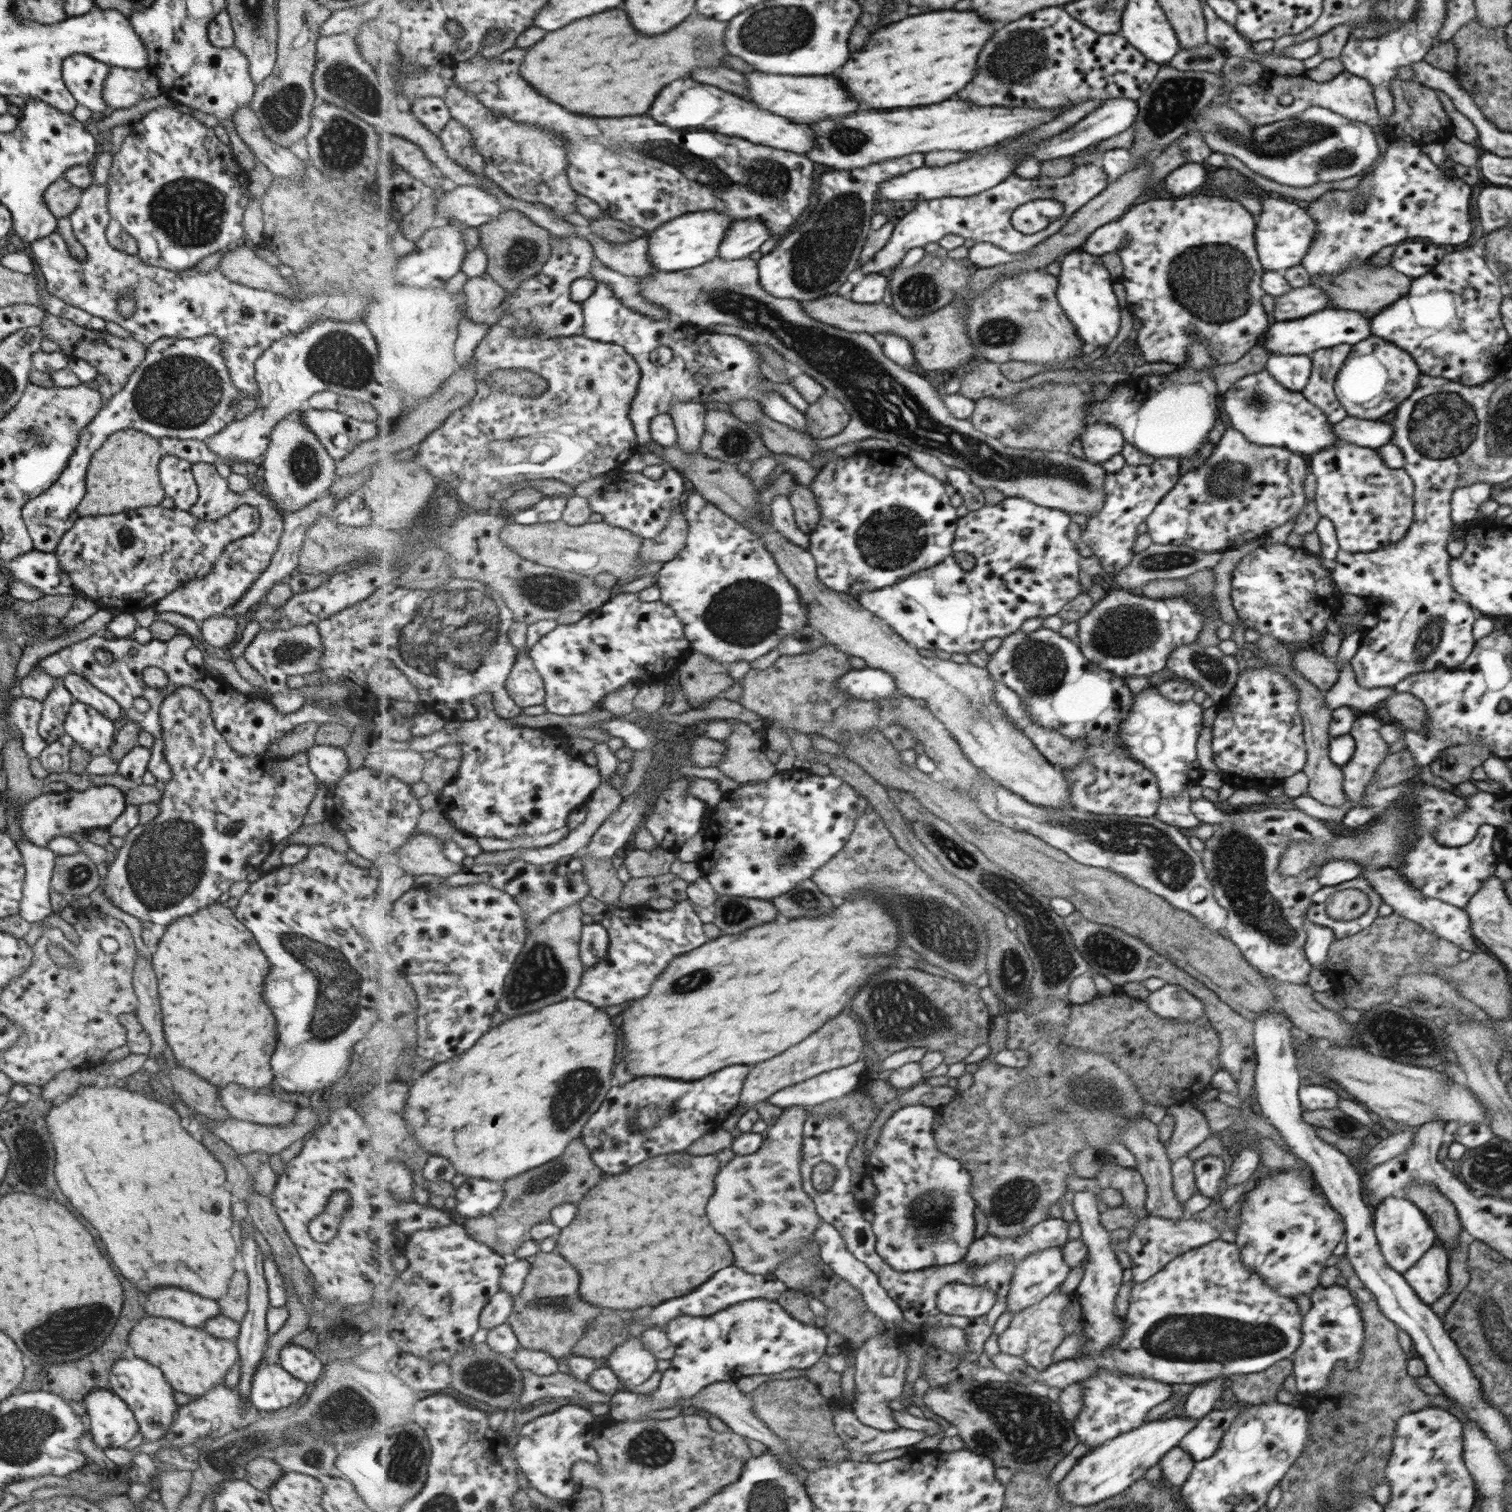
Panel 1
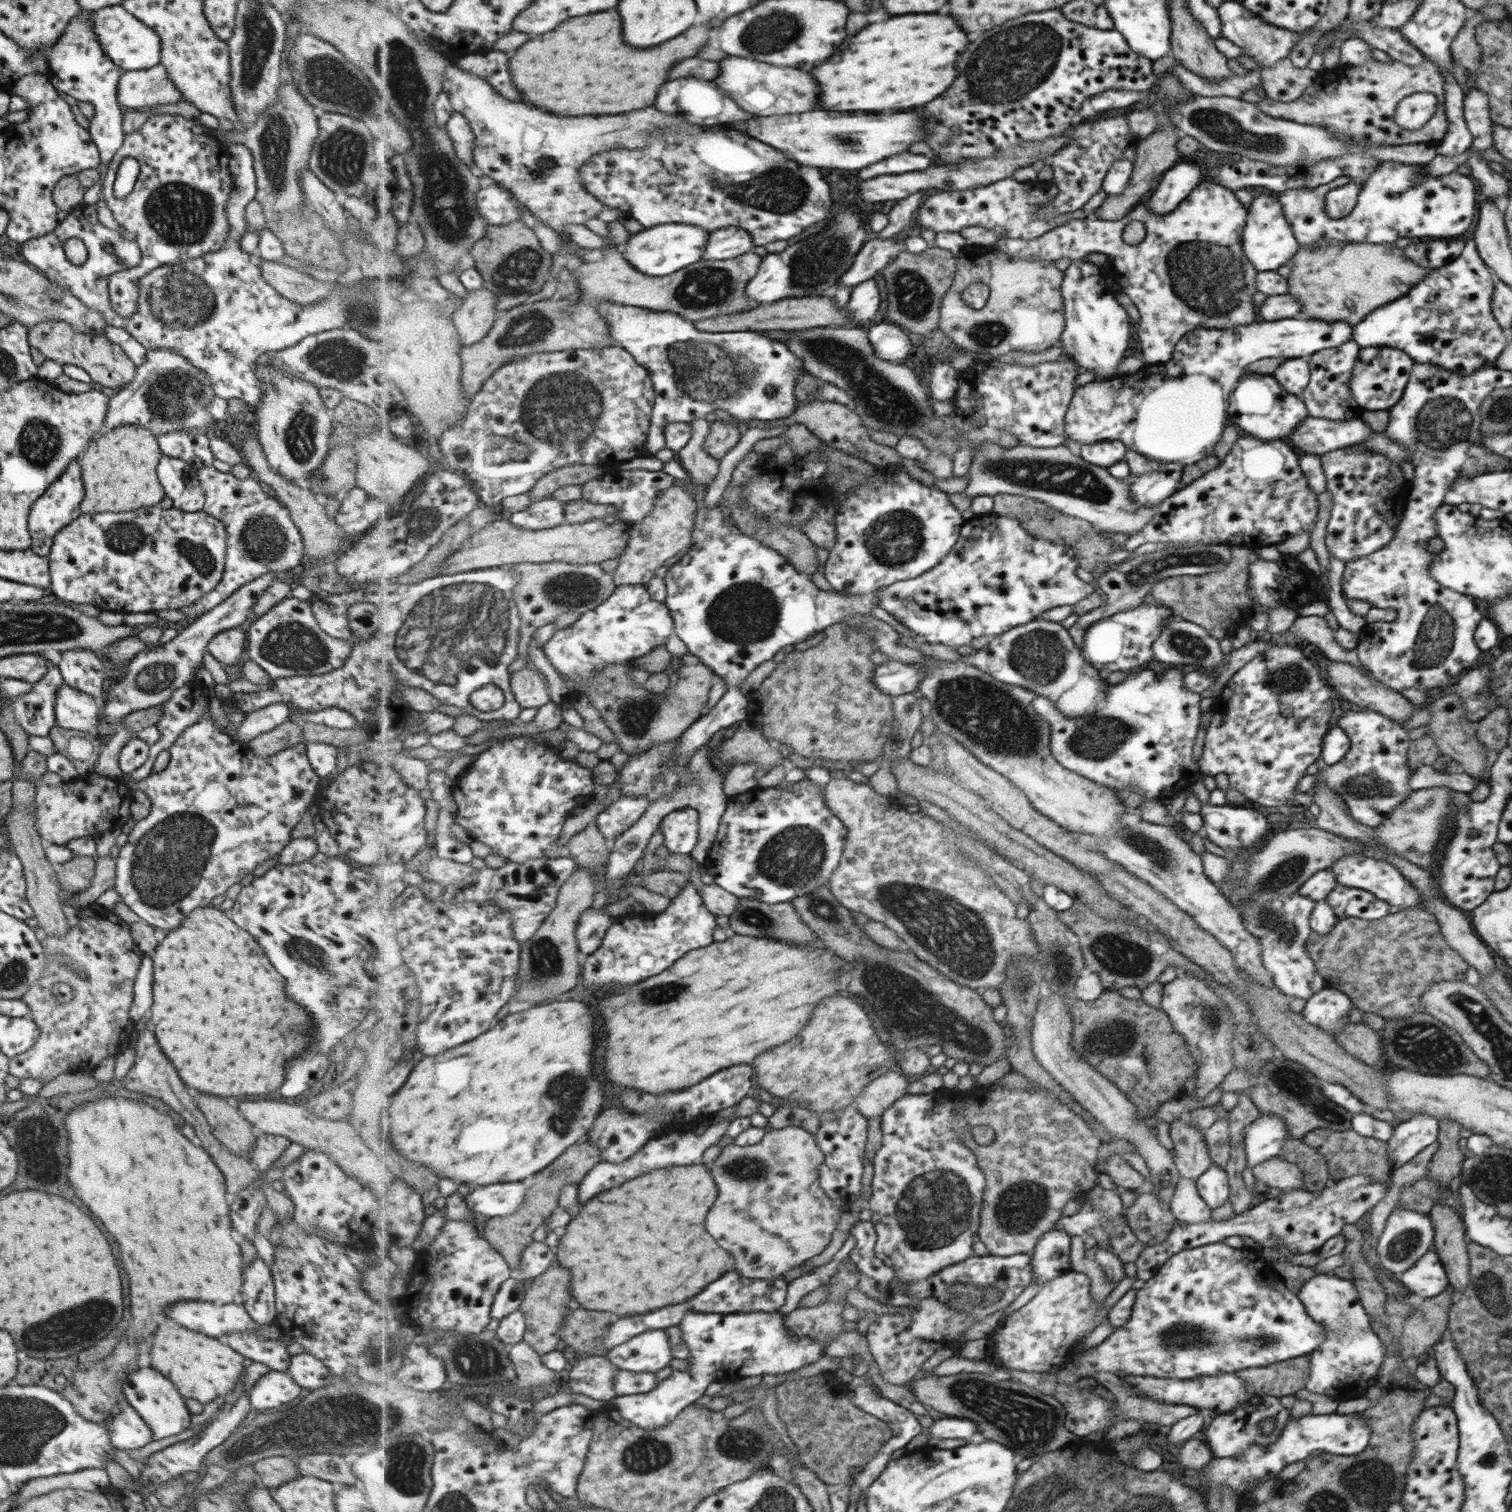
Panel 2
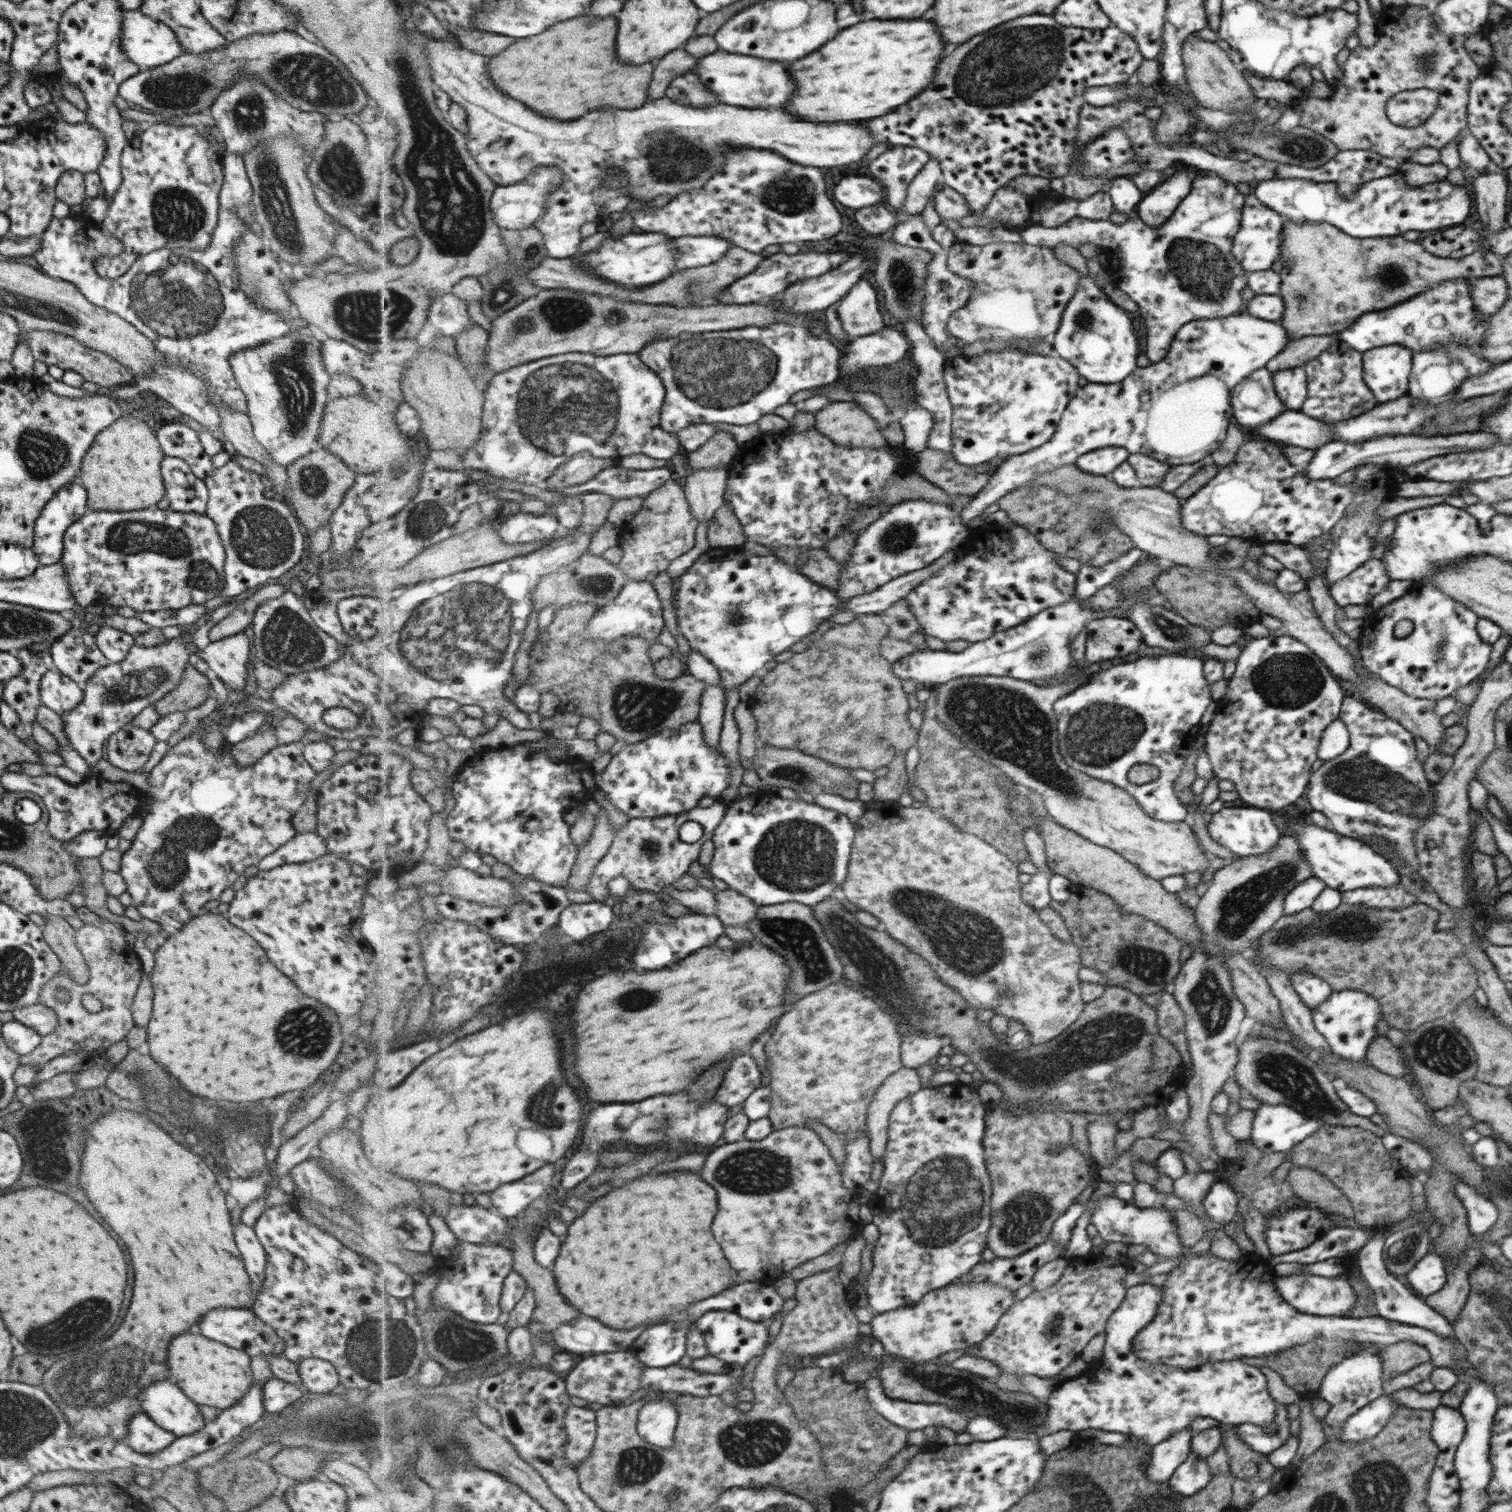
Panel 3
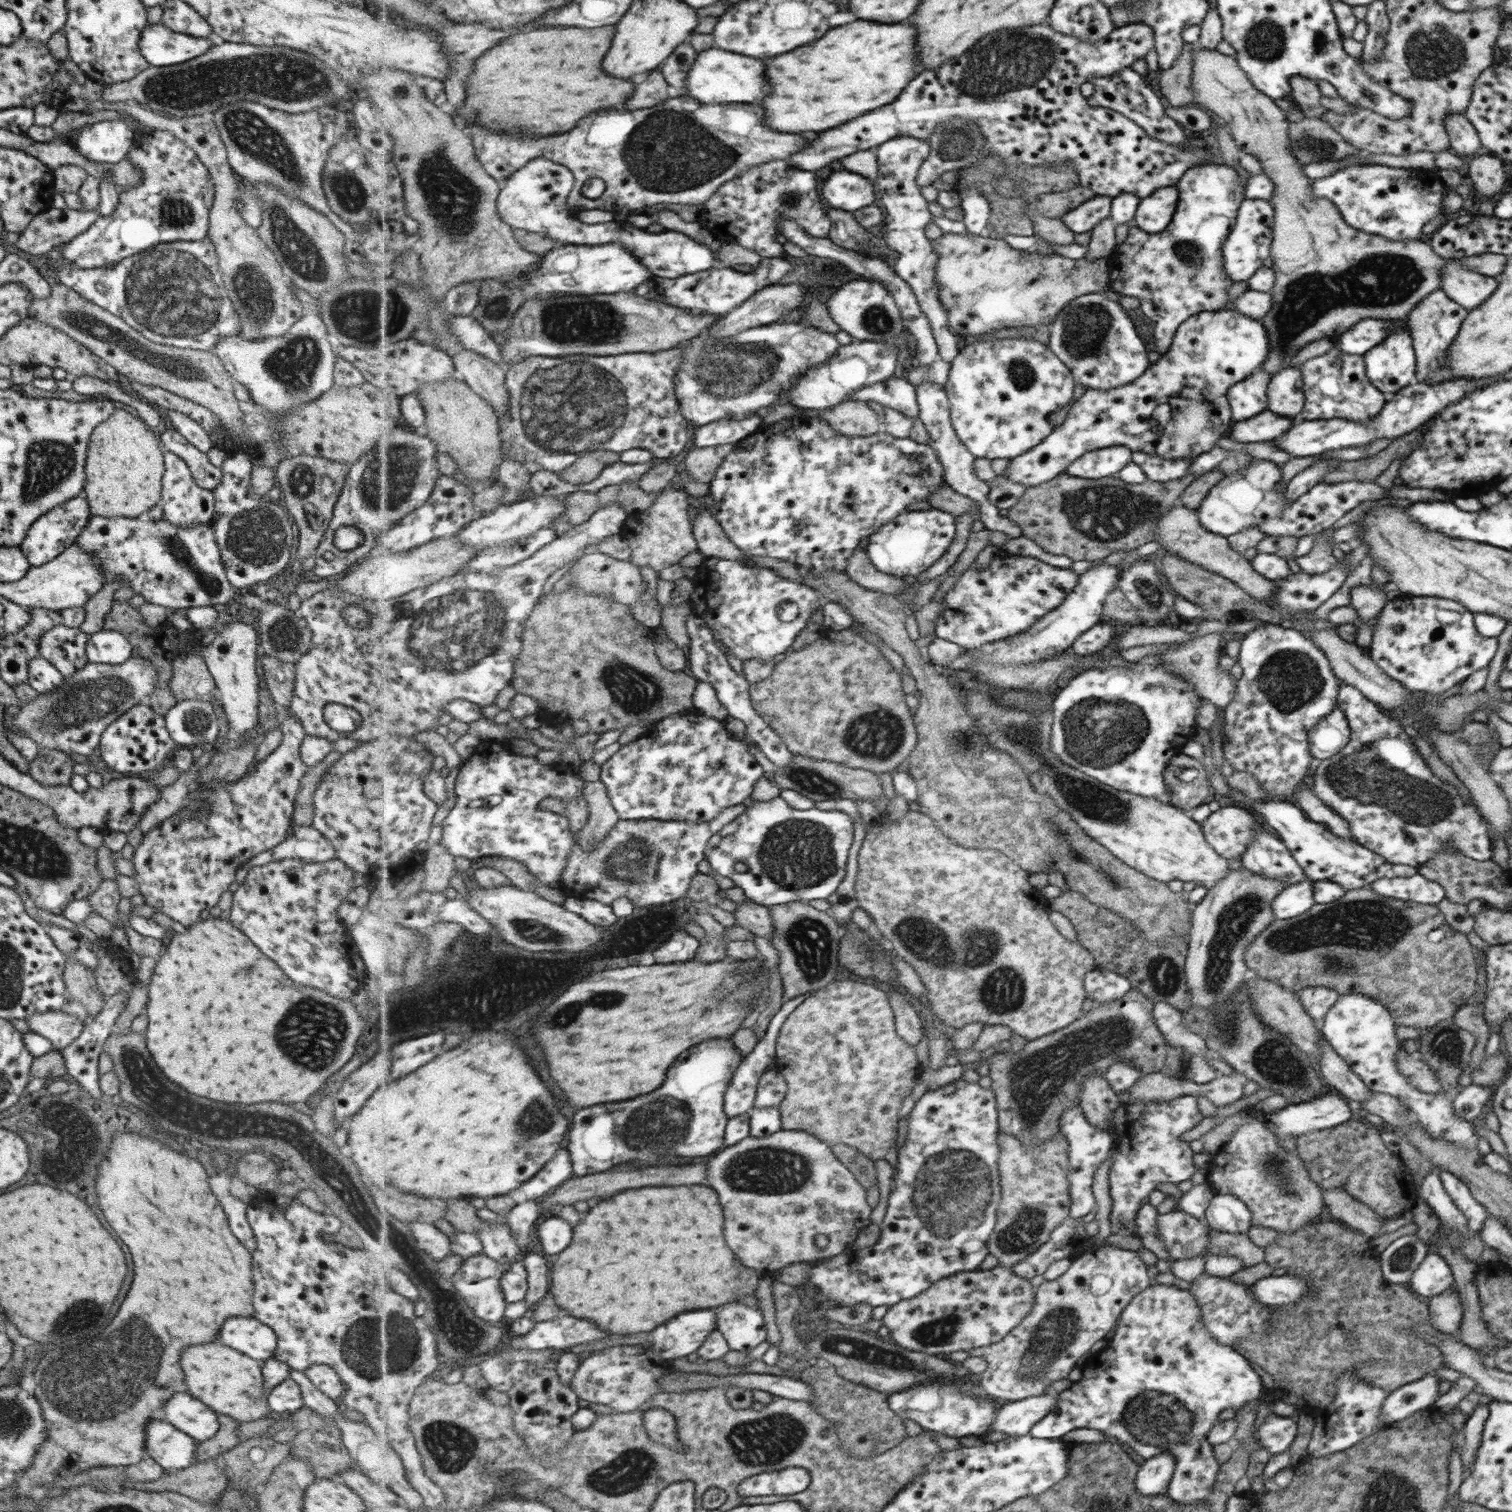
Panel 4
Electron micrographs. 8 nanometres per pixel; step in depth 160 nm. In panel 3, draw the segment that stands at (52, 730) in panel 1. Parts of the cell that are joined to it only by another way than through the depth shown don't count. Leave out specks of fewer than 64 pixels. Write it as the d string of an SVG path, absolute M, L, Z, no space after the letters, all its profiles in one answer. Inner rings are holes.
M39 643L17 650L15 654L20 662L20 674L4 680L2 701L13 709L19 722L29 731L36 720L36 706L41 704L39 681L48 670L54 669L54 664L46 648Z

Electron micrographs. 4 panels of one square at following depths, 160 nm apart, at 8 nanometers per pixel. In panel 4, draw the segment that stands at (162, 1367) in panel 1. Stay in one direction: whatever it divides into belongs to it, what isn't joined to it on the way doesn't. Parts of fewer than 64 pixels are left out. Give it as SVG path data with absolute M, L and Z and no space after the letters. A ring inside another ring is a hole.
M209 1342L209 1344L195 1344L195 1346L187 1346L183 1348L183 1354L179 1356L179 1366L183 1370L183 1380L187 1384L187 1394L191 1394L193 1398L197 1398L199 1402L205 1404L209 1409L225 1416L230 1416L234 1421L249 1422L263 1418L269 1412L267 1407L268 1392L263 1389L263 1377L260 1371L261 1363L239 1354L227 1346L221 1346L217 1342Z

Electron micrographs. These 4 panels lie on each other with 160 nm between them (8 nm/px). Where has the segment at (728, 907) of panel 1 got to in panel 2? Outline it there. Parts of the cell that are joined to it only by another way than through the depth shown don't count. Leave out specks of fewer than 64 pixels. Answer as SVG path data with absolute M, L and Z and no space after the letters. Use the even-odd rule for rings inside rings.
M744 898L730 920L730 930L737 935L771 936L795 944L815 940L815 932L803 924L792 902L770 905L757 899Z

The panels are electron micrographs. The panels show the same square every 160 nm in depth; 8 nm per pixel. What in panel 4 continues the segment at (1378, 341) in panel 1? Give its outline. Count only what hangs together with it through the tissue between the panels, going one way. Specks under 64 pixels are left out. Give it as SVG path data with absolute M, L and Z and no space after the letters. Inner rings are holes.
M1408 327L1393 328L1391 332L1391 338L1361 356L1367 381L1379 392L1396 393L1414 382L1417 358Z

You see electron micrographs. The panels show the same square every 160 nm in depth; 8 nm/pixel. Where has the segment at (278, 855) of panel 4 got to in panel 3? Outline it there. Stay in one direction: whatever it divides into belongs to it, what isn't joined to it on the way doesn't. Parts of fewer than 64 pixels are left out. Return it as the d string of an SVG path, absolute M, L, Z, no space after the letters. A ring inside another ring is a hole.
M315 832L296 833L278 850L263 857L255 865L258 870L269 870L276 866L307 862L327 853L324 840Z

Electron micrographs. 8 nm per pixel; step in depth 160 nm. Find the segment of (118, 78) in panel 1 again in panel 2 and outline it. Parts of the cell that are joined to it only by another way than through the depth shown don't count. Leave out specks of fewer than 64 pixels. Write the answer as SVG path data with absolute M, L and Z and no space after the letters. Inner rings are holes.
M159 64L143 70L123 71L117 81L116 92L117 103L126 110L183 102L181 92L173 86L163 65Z

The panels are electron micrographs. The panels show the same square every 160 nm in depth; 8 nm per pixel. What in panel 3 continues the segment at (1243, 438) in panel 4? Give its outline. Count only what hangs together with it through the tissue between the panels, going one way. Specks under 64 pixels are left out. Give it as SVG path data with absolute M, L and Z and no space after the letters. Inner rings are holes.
M1284 410L1273 421L1266 422L1253 431L1255 436L1283 446L1315 449L1333 441L1329 424L1305 416L1300 410Z

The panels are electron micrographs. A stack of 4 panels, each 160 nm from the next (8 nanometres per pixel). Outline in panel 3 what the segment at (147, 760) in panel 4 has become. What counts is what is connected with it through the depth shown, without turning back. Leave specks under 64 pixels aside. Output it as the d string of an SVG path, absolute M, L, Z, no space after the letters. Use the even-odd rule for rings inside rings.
M128 722L107 738L107 761L121 770L137 770L149 758L156 742L148 729Z

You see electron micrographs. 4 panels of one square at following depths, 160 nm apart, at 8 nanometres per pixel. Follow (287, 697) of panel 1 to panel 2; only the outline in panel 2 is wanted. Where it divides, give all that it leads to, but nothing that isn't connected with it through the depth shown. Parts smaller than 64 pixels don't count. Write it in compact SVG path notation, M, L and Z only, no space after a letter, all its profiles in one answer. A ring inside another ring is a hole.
M288 595L279 604L272 606L265 614L253 618L246 627L247 658L256 663L269 676L275 678L286 676L305 676L306 674L325 674L338 669L349 656L350 644L342 638L333 638L325 634L316 623L308 602L295 599ZM275 703L273 706L257 709L246 713L243 722L240 722L239 728L236 730L235 740L244 745L258 734L267 732L283 721L287 720L288 715L292 711L285 703Z

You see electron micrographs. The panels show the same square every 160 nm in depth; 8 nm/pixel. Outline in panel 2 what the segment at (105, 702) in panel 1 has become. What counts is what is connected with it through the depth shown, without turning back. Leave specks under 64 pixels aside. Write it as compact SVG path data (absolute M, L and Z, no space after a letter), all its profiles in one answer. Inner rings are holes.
M86 648L65 650L56 665L62 682L93 698L100 707L103 700L105 666L98 652Z

